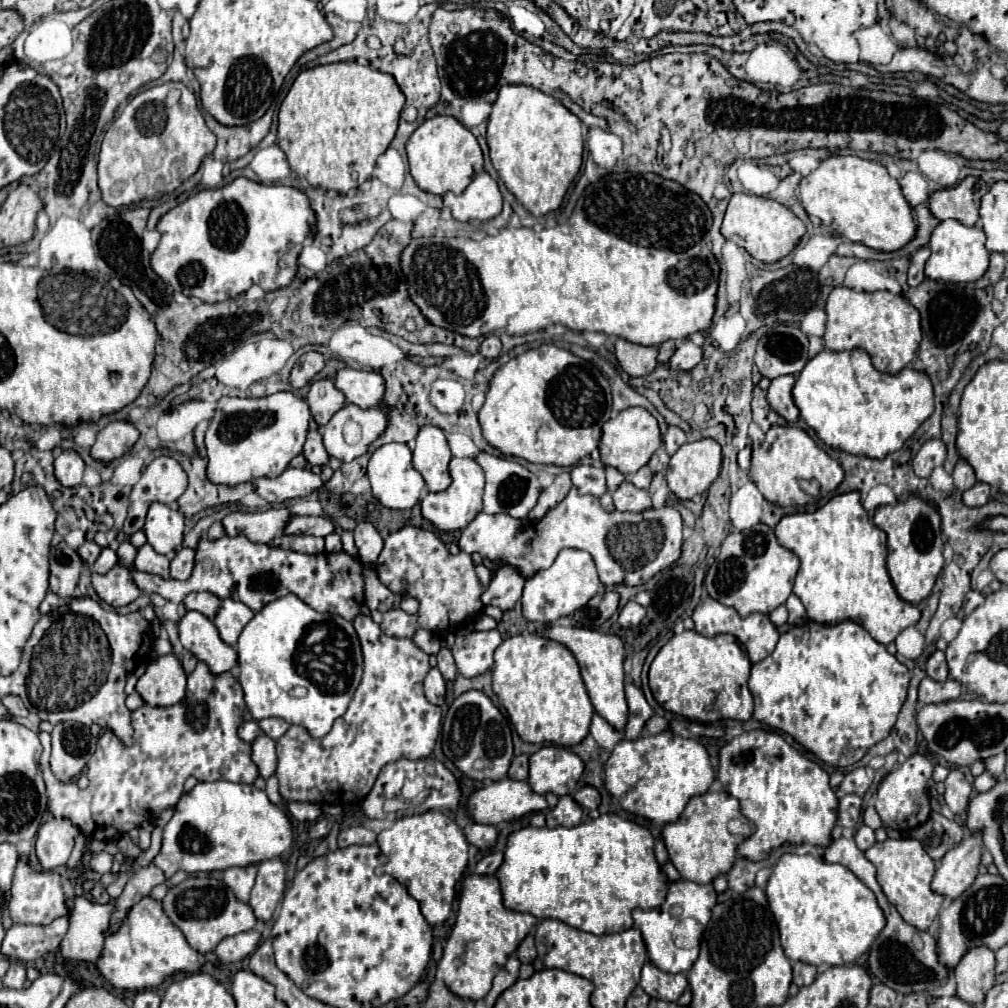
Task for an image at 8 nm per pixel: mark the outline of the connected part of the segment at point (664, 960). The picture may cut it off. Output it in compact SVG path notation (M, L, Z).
M692 881L670 883L666 901L658 909L634 911L634 927L642 933L648 959L666 973L686 973L700 952L701 936L710 921L712 907L716 905L716 891L712 883L698 885Z

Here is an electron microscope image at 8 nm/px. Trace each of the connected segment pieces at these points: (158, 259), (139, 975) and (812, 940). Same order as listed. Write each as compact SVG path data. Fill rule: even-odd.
M238 177L226 187L200 191L176 209L168 211L158 223L162 239L150 263L156 275L170 283L174 291L198 297L204 303L238 297L252 285L260 285L264 291L276 291L290 285L296 277L298 255L302 247L312 243L314 223L314 211L302 191L284 185L262 185L246 177Z
M144 897L138 905L132 907L118 933L106 939L102 957L96 961L98 971L116 989L130 991L158 987L174 973L198 973L204 963L204 955L200 955L186 943L182 931L178 931L178 927L174 927L166 917L162 903L154 901L152 897Z
M784 853L766 885L766 897L790 961L810 965L848 965L864 955L886 925L874 893L846 867L818 861L812 855Z

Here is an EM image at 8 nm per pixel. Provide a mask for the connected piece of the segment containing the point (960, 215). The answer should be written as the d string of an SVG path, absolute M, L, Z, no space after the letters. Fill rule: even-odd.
M966 177L956 187L932 193L928 205L936 219L956 219L966 227L974 227L978 221L980 199L988 191L988 185L978 177Z

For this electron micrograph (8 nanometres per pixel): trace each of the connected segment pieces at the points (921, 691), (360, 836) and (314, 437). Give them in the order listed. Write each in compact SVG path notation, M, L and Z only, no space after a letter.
M924 677L920 687L918 687L918 701L924 703L924 705L926 703L944 703L944 701L950 701L950 699L958 699L960 689L962 689L962 685L954 679L938 683L930 677Z
M358 825L358 827L350 827L344 833L338 833L338 847L350 847L350 845L372 845L376 843L376 833L372 833L370 829Z
M310 431L308 437L306 437L306 443L304 443L304 449L302 449L302 455L306 457L306 461L310 465L318 465L318 467L324 467L328 463L328 453L322 445L322 435L320 431Z

